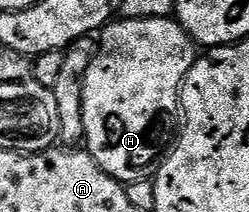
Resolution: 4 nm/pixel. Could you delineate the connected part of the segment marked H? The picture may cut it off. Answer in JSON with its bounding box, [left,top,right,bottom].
[83,18,199,184]

